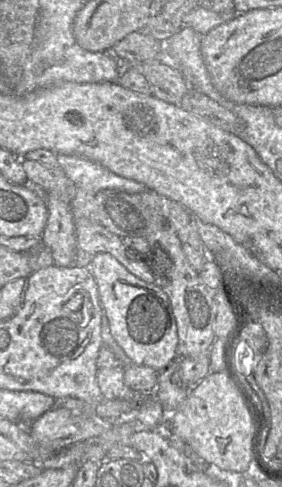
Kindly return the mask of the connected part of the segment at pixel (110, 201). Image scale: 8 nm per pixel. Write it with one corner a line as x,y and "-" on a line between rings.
77,187
70,209
74,219
88,218
120,238
145,238
159,229
171,229
178,237
189,264
198,273
210,258
198,233
195,217
181,204
153,190
146,189
140,193
130,194
117,189
90,192

